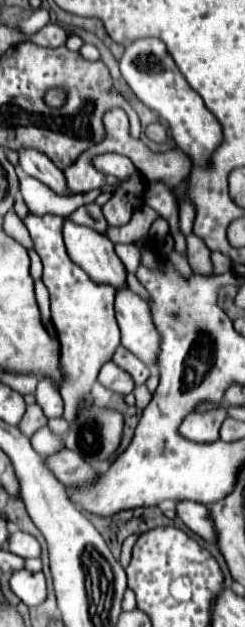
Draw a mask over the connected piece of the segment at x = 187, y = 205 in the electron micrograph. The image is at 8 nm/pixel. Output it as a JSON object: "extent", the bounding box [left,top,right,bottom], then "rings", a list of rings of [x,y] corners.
{"extent":[178,201,194,235],"rings":[[[184,201],[180,205],[180,219],[178,219],[178,225],[180,225],[180,231],[184,235],[190,235],[192,231],[192,221],[194,221],[194,207],[190,201]]]}

